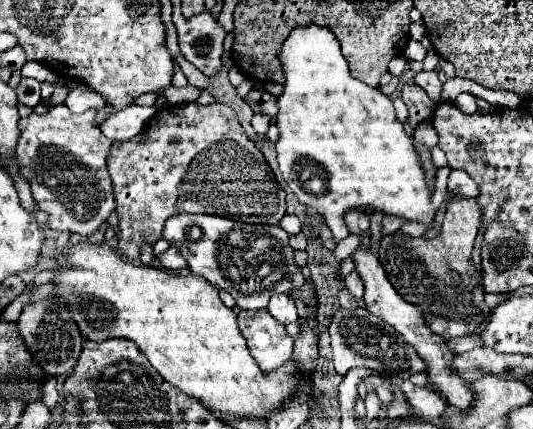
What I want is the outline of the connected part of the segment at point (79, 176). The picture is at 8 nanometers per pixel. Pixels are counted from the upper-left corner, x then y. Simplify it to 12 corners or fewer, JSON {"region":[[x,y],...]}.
{"region":[[97,109],[21,119],[21,173],[51,229],[115,211]]}

